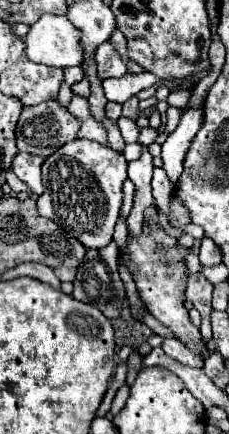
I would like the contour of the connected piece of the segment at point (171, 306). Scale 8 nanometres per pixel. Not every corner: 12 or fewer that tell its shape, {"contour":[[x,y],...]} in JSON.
{"contour":[[162,227],[128,235],[126,269],[150,315],[196,355],[200,329],[184,307],[188,267]]}

